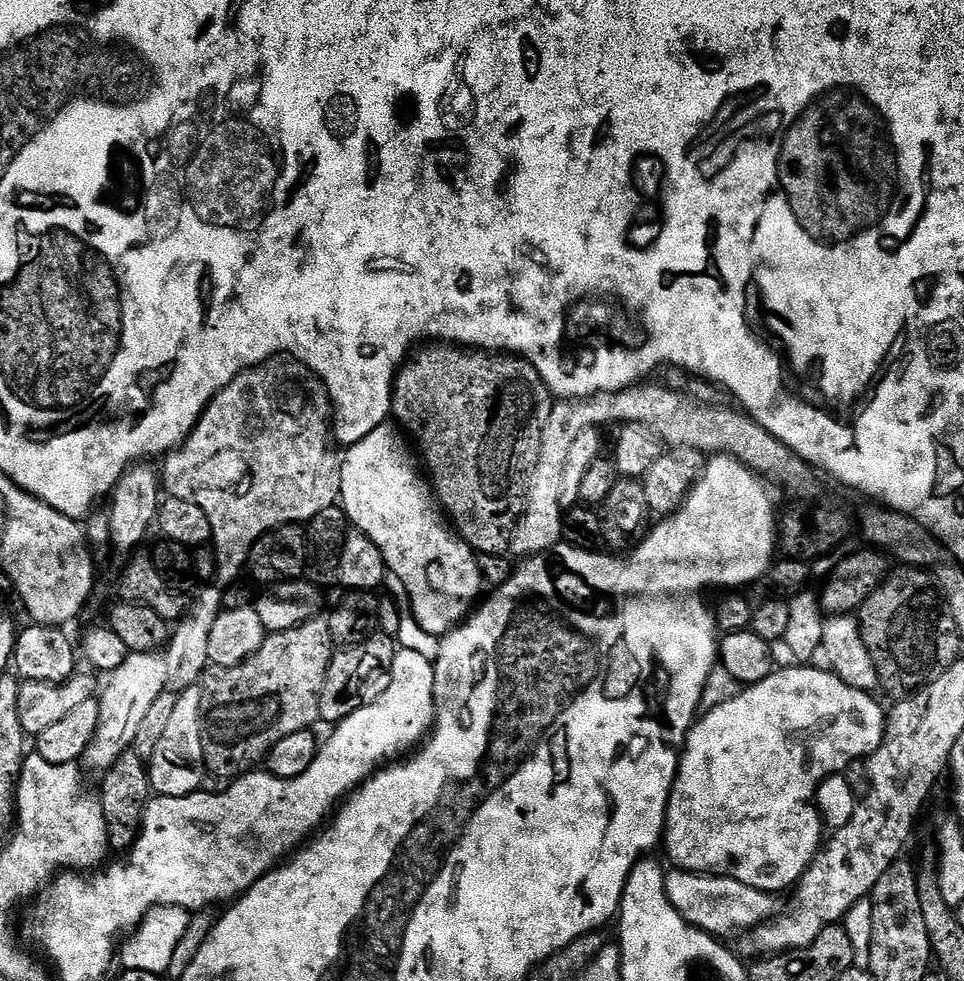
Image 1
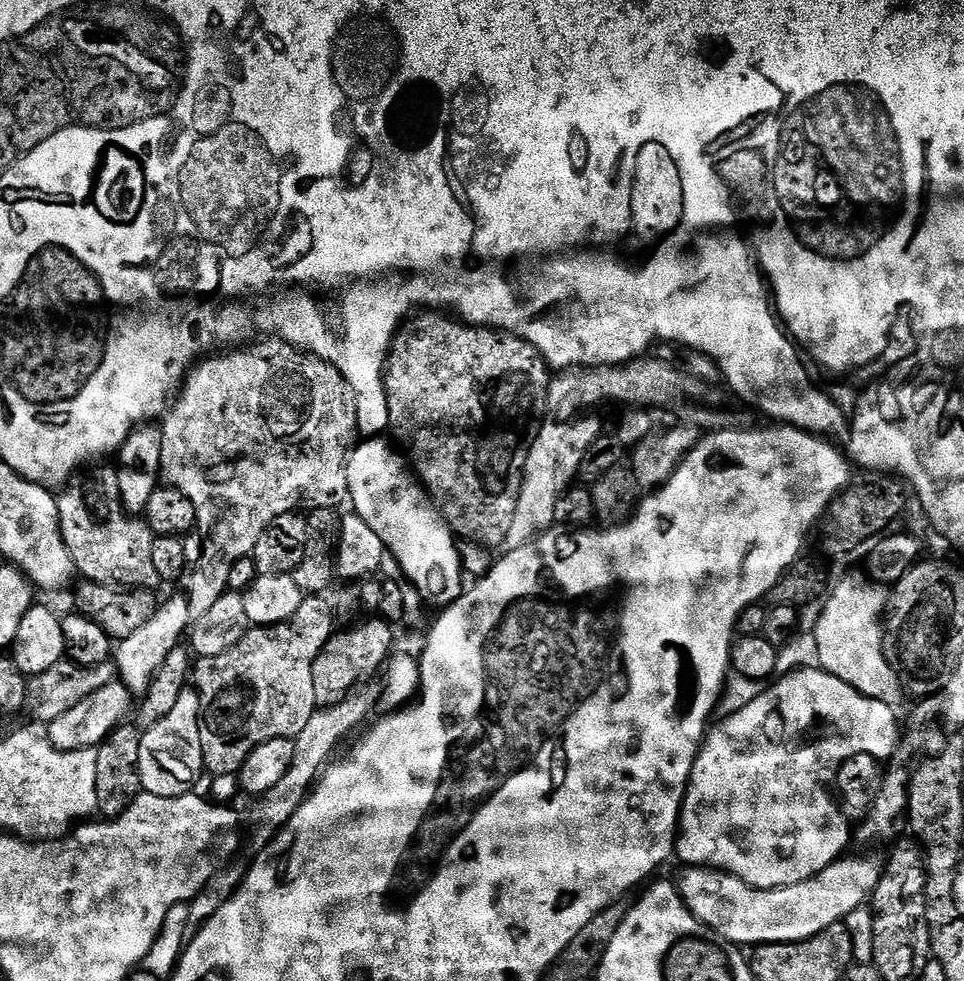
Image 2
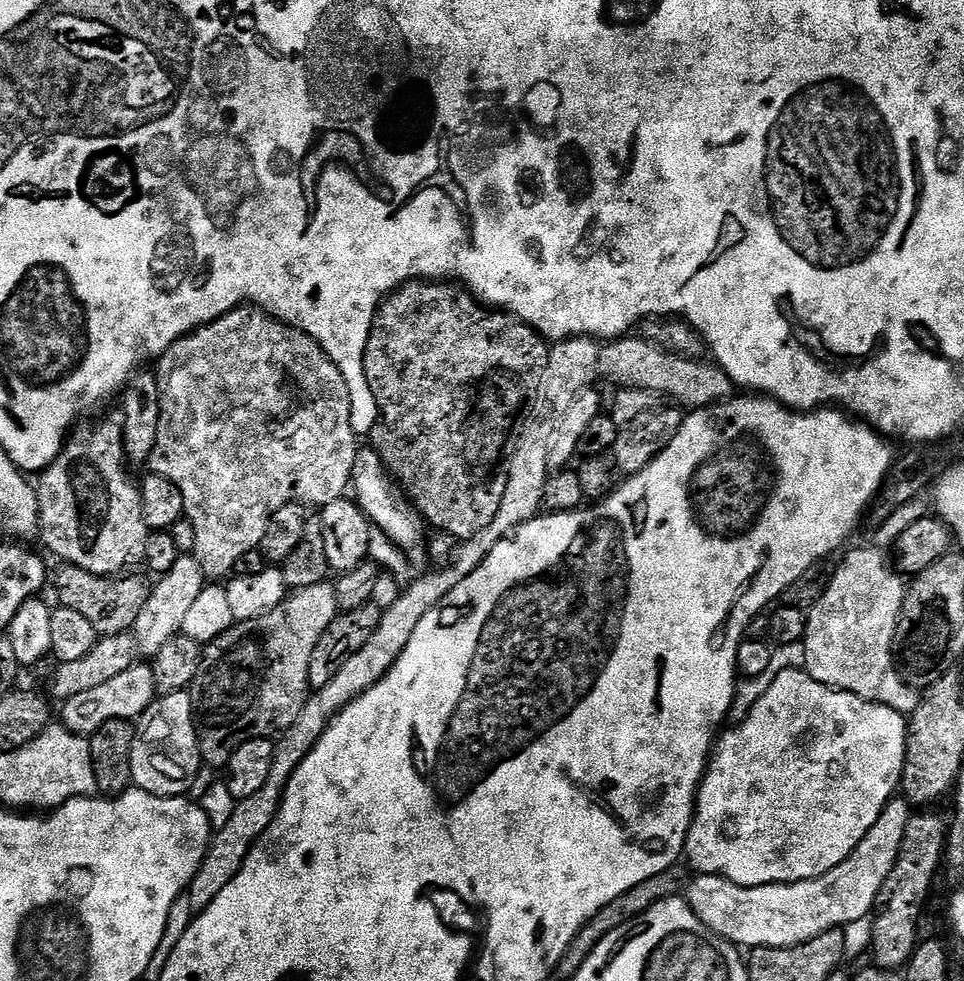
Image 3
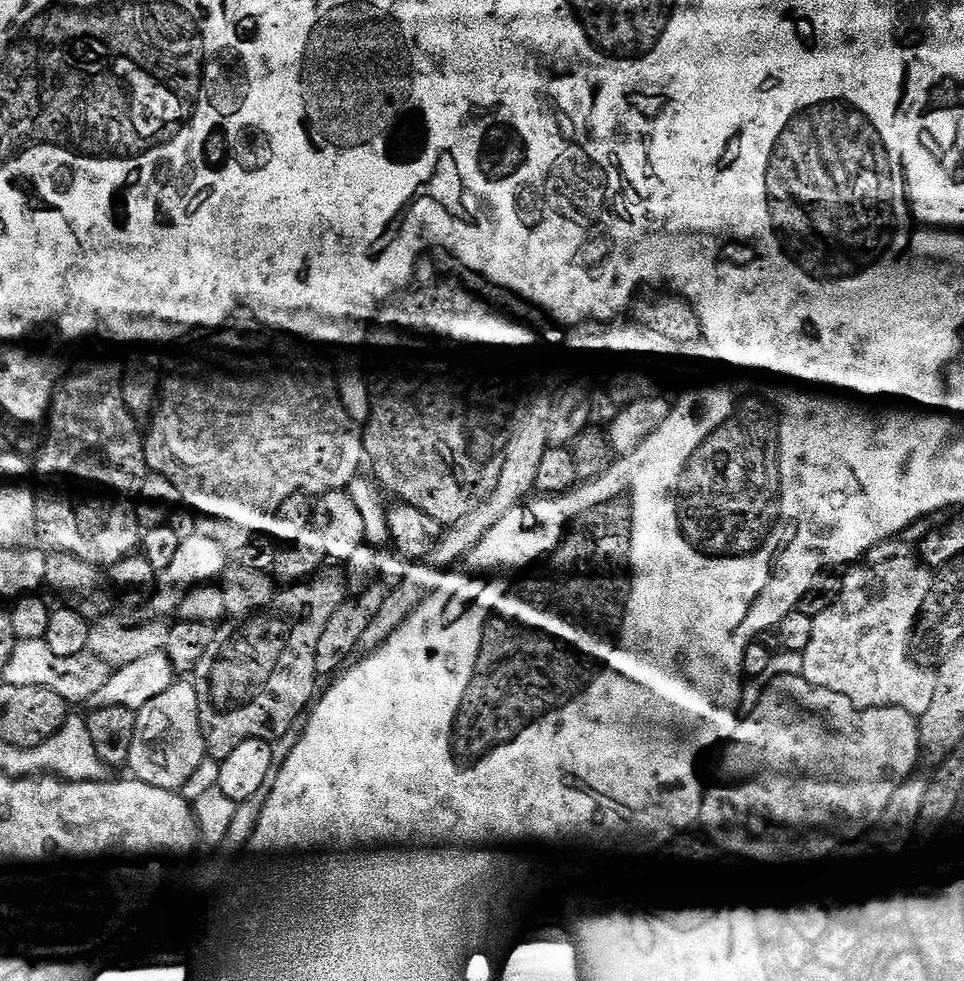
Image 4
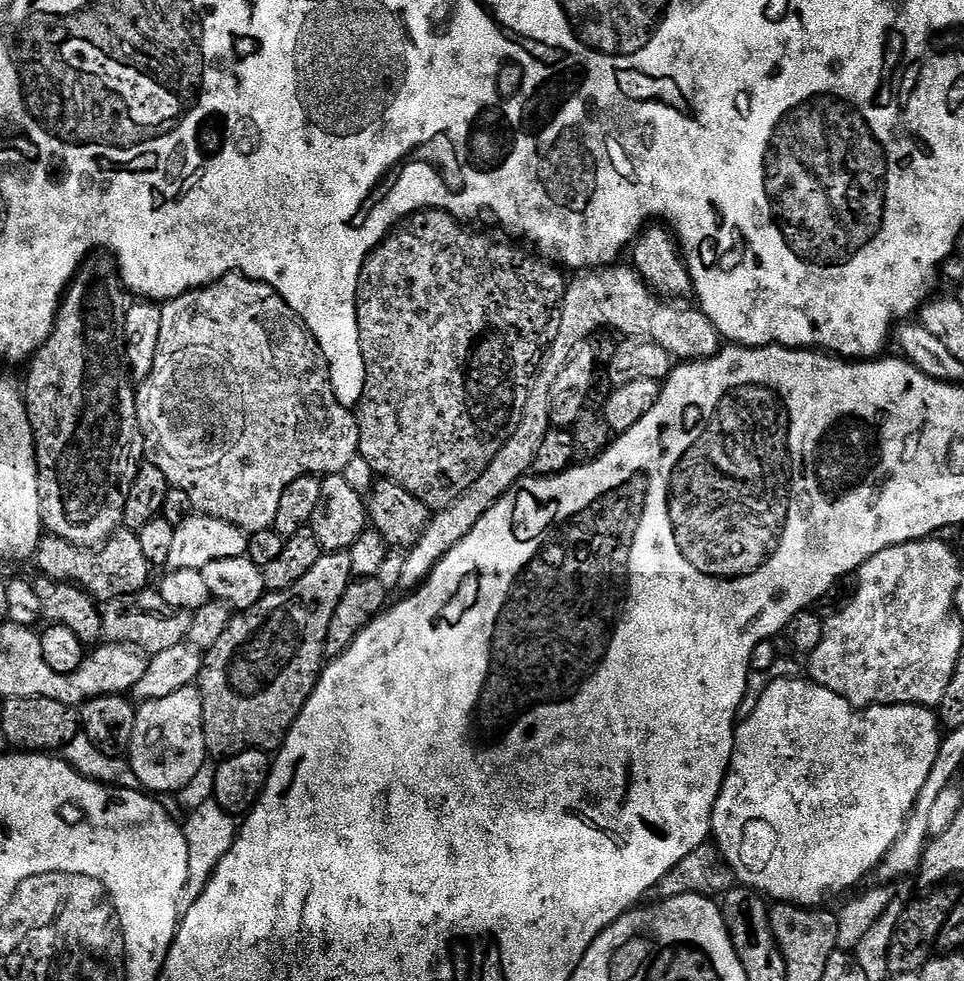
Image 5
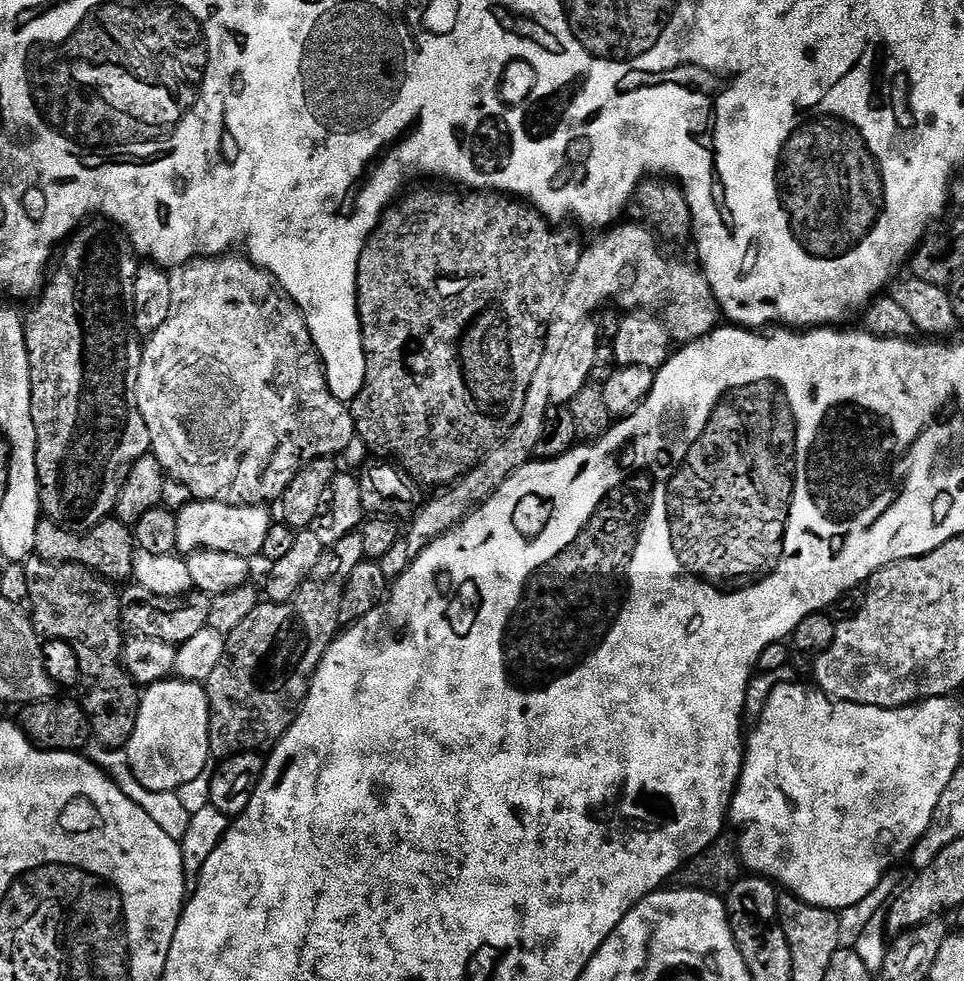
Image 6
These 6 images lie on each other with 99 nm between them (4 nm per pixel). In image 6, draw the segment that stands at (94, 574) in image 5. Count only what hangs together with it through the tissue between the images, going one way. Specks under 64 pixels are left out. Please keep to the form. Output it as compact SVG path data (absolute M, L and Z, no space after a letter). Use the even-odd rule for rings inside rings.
M47 518L41 519L36 535L35 555L55 564L81 564L109 582L133 579L134 558L138 549L133 529L121 520L109 518L87 530L69 530Z

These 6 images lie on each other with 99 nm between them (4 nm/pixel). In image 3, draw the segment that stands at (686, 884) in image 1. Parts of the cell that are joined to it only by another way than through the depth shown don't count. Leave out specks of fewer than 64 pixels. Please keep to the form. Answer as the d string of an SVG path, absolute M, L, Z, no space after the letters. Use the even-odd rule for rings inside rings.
M893 798L850 858L813 880L738 886L721 876L696 874L686 885L687 902L710 931L744 950L798 946L832 928L843 929L850 922L869 919L890 870L894 870L894 862L898 862L909 815L908 801Z

